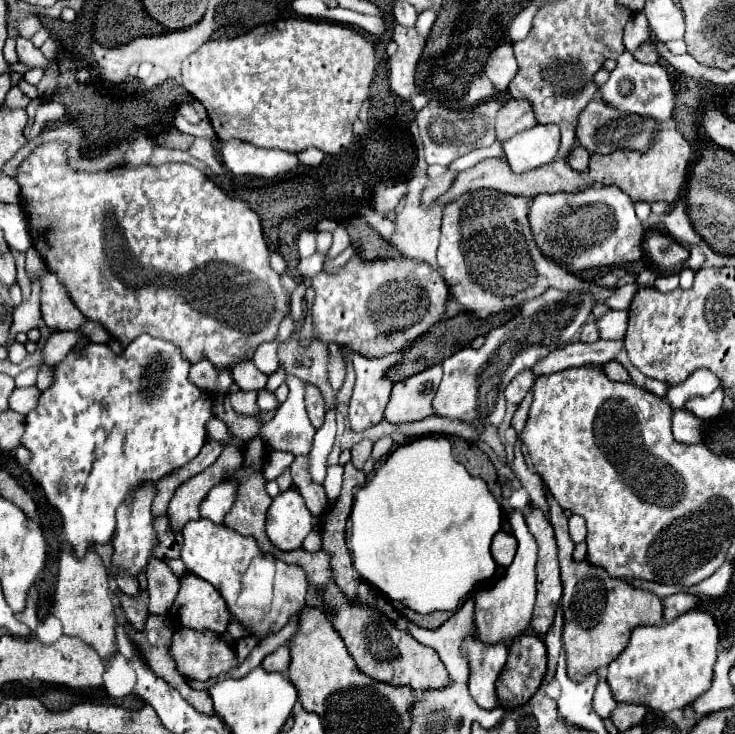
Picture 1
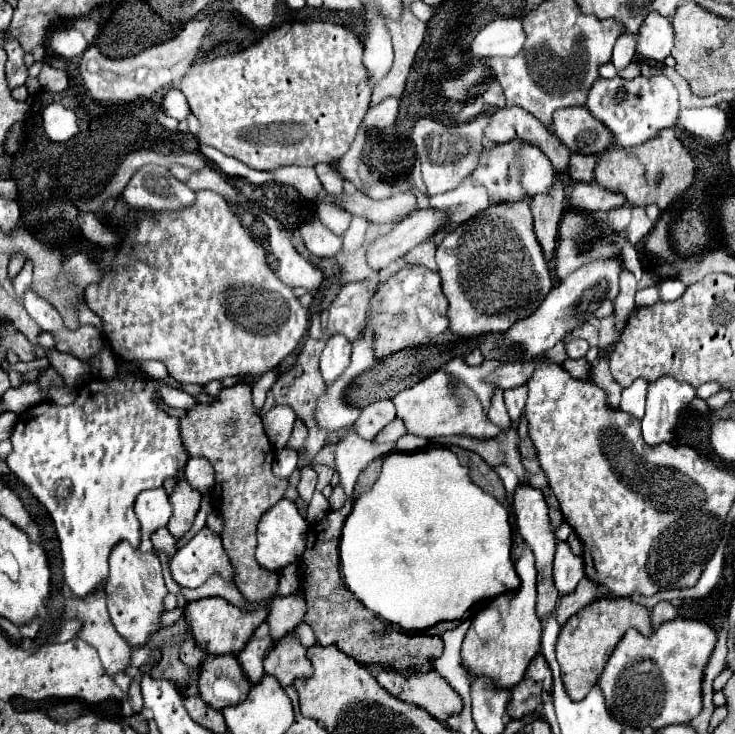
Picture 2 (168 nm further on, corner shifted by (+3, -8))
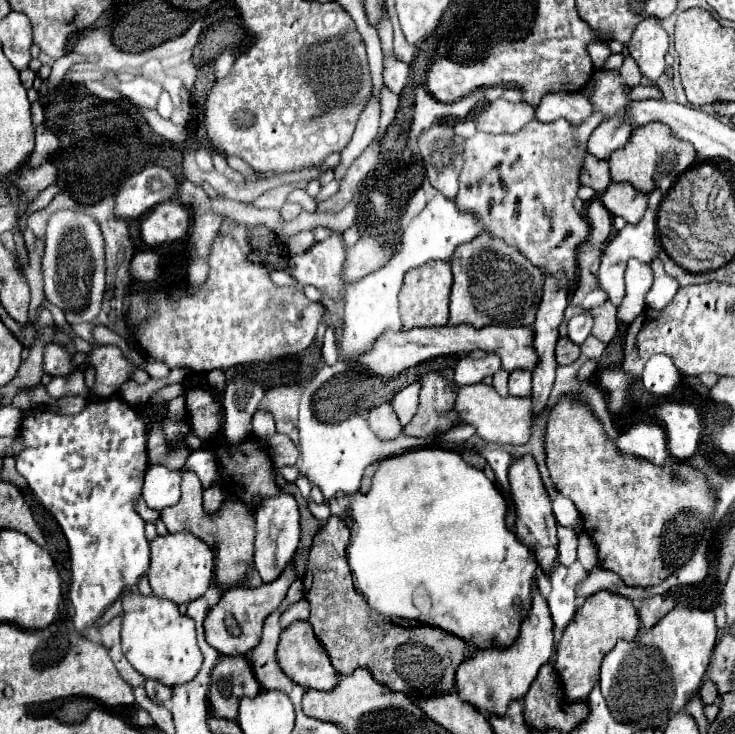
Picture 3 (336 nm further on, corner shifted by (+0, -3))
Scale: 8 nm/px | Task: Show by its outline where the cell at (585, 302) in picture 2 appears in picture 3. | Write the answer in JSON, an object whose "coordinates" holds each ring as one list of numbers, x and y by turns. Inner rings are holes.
{"coordinates":[[646,210,644,218,638,224,626,224,606,246,604,252,600,256,600,268,596,272,596,280,600,284,600,288,610,296,610,298,618,298,620,294,624,294,624,272,626,272,626,264,630,258,634,256,642,256,642,260,654,260,658,256,660,246,656,244,656,214,654,210]]}

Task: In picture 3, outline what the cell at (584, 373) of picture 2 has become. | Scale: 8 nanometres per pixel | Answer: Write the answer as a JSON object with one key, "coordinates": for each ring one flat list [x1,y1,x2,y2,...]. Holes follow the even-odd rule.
{"coordinates":[[560,338,556,344,556,362,560,366,568,366,574,364,580,356,580,346,572,344,568,338]]}

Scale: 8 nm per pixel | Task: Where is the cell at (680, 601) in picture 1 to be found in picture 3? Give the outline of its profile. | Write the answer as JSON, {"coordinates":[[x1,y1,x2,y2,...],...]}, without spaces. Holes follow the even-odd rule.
{"coordinates":[[652,596,652,598,646,598,638,610,640,614,640,622,642,622,642,628,650,630,662,616,666,616,674,606,662,598,662,596]]}

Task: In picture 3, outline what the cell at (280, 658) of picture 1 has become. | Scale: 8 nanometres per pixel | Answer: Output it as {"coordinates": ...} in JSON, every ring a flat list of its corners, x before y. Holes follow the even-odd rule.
{"coordinates":[[298,620,292,622,282,634,280,634,280,644,276,650,276,662,280,666,280,670,294,680,296,684,304,686,304,688,314,688,314,690,328,690,334,688,336,684,336,670,332,668,320,640,316,638,310,622]]}

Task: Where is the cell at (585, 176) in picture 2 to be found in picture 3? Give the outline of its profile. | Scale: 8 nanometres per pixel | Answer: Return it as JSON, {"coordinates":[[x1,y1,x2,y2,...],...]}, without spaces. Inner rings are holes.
{"coordinates":[[586,154,582,170,580,170,580,182,584,186,590,186,598,194,606,190,610,184,610,170,608,170,608,160,600,160,596,156]]}

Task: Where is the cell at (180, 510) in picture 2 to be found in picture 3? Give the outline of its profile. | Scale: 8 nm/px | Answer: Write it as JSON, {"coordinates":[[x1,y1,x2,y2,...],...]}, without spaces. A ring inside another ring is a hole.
{"coordinates":[[180,470,182,476,182,498,176,506,162,510,162,522,166,528,176,534,176,532,190,532,196,538,204,540,210,546,218,546,218,562,216,562,216,582,226,588,226,586,238,586,242,578,246,576,248,566,252,564,254,558,254,514,248,512,248,508,228,496,224,502,224,520,218,520,216,516,204,514,202,508,202,484,192,470]]}

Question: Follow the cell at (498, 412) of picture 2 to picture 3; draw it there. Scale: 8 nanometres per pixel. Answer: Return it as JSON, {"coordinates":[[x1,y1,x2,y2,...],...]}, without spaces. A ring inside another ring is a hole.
{"coordinates":[[506,370,496,372,492,386,496,388,496,392,498,392,500,396,508,396,508,372,506,372]]}

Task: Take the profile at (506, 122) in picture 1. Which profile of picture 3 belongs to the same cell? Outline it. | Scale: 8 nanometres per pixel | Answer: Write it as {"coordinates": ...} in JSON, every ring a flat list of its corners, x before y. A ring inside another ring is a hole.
{"coordinates":[[494,100,488,104,484,112,476,118,476,128,480,132,488,134,500,134,500,132,516,132,522,126,526,126,530,120,534,120,534,108,524,102,508,102,508,100]]}

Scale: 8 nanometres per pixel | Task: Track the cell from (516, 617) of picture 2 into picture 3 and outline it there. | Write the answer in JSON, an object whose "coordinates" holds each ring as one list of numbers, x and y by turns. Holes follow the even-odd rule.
{"coordinates":[[532,588,532,608,520,626,520,634,508,648,488,646,476,648,468,660,458,666,456,672,456,686,462,700,470,702,480,712,494,712,504,714,510,700,522,698,532,680,538,674,538,668,550,662,550,654,554,650,554,636,552,636,552,618,548,612,546,598,538,588]]}

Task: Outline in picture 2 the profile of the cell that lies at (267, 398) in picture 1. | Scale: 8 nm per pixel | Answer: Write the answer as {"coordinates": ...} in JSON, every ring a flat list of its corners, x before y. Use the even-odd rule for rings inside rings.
{"coordinates":[[269,371,269,373,265,373,265,375,261,377,259,383,253,385,253,403,255,403,255,409,261,409,261,407,263,407,265,399,267,399,267,391,271,389,271,385,273,385,275,379,277,379,275,371]]}

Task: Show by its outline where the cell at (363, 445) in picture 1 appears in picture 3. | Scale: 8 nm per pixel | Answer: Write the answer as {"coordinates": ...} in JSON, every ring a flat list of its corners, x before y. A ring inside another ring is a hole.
{"coordinates":[[438,372,422,376,420,384,422,384,422,390,420,390,418,412,410,420,410,424,404,426,402,432,408,436,428,438,456,424,458,416,452,412,456,394]]}

